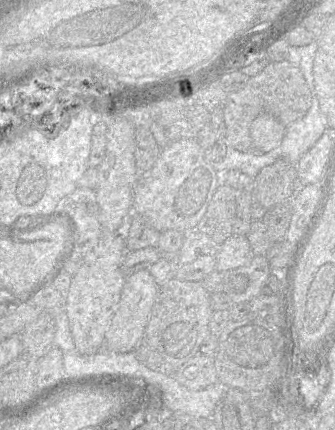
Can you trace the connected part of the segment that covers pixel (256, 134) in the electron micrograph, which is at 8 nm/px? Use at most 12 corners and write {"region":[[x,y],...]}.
{"region":[[269,113],[250,125],[254,151],[276,148],[285,126]]}

